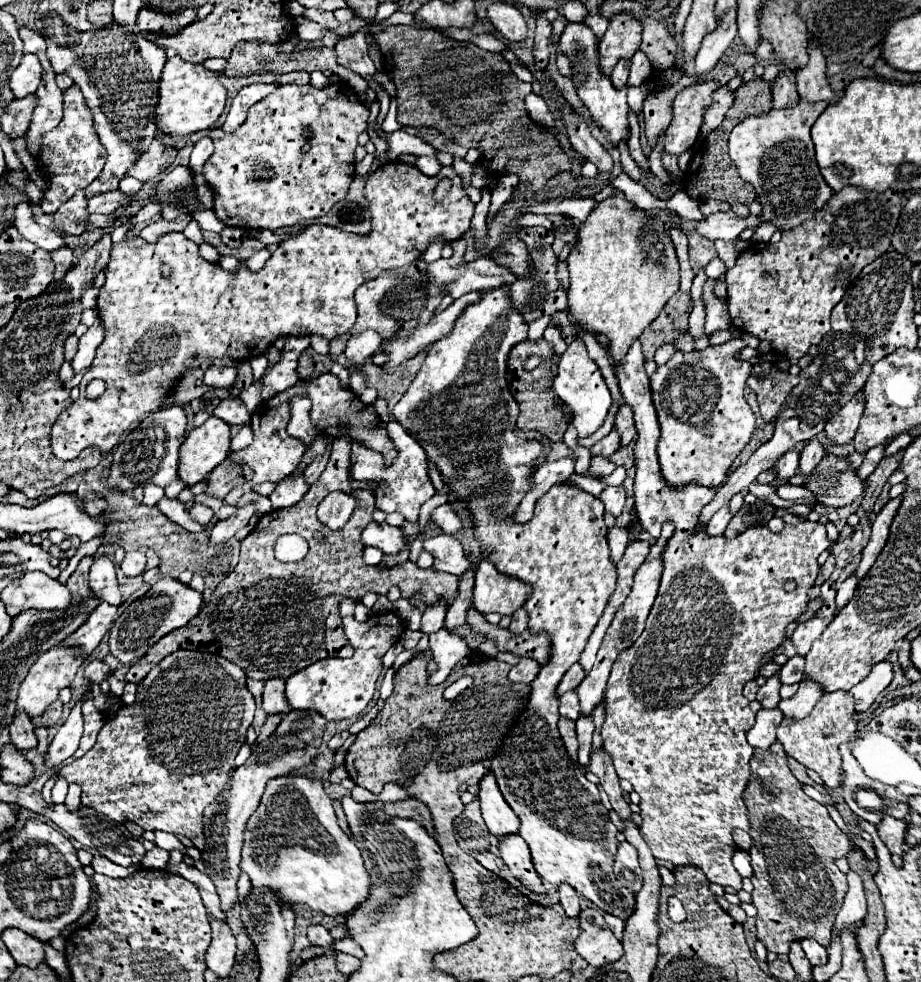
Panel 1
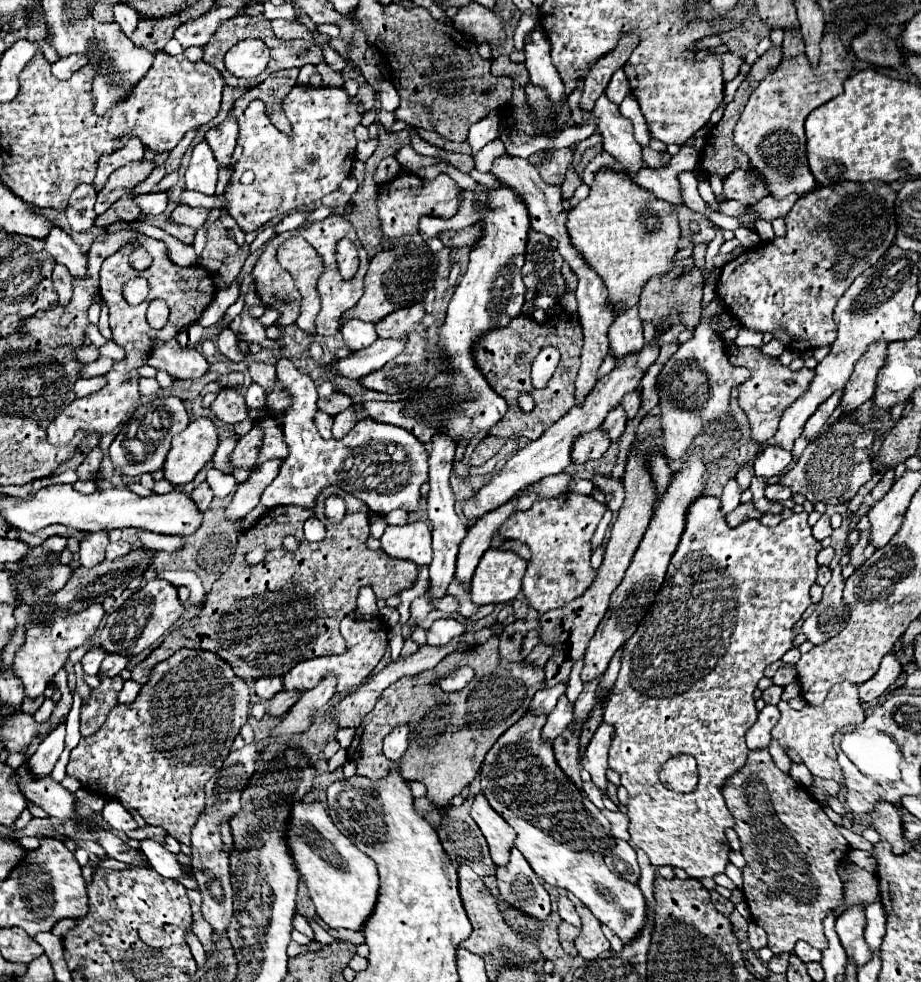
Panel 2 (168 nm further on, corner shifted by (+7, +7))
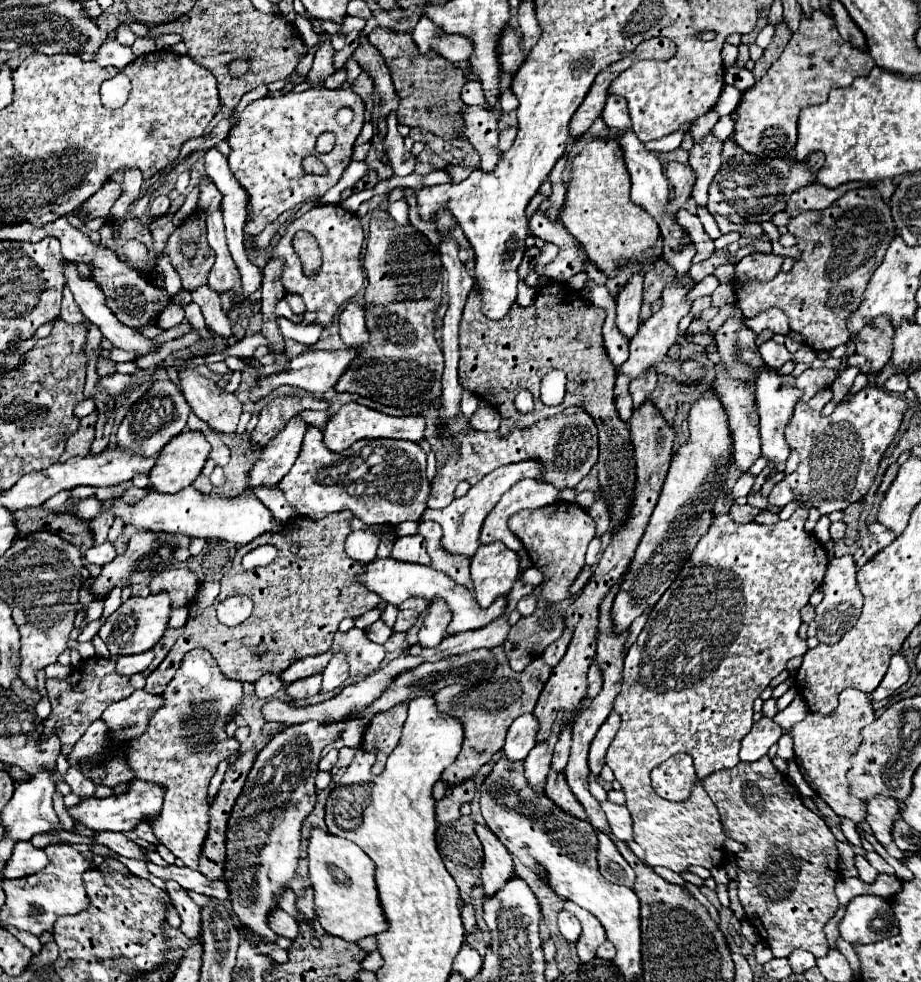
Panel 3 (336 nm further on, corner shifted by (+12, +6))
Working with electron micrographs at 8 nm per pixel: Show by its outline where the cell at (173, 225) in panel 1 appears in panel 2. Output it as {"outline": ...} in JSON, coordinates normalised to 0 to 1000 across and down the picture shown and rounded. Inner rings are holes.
{"outline":[[[194,208],[188,214],[186,224],[192,226],[192,228],[201,228],[201,230],[207,230],[207,232],[216,234],[220,230],[220,226],[225,224],[225,214],[220,214],[220,212],[207,212],[203,208]]]}

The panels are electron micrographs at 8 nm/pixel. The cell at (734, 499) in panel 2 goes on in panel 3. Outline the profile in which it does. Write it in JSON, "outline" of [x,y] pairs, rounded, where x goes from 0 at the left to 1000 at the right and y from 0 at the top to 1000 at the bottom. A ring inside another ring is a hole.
{"outline":[[[810,482],[810,484],[806,484],[806,486],[799,490],[799,494],[795,496],[793,506],[795,506],[795,508],[801,508],[801,506],[812,504],[812,502],[814,502],[817,492],[819,492],[819,484],[812,484],[812,482]]]}

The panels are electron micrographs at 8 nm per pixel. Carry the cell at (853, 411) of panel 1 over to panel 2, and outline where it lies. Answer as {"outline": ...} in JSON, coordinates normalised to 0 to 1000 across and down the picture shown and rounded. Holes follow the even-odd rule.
{"outline":[[[963,348],[944,350],[944,356],[939,356],[939,360],[928,371],[928,377],[926,377],[922,389],[917,391],[917,401],[913,407],[917,422],[931,418],[937,409],[948,405],[950,395],[952,395],[952,391],[950,391],[952,381],[957,377],[957,373],[961,371],[961,356],[963,356]]]}

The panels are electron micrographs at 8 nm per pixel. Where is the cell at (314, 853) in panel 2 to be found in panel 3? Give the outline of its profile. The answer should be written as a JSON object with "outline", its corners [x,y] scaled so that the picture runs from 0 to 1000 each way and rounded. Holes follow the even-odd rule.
{"outline":[[[339,842],[334,854],[334,879],[343,918],[343,934],[354,950],[376,958],[389,958],[419,946],[406,899],[406,879],[389,860],[350,846],[347,842]]]}

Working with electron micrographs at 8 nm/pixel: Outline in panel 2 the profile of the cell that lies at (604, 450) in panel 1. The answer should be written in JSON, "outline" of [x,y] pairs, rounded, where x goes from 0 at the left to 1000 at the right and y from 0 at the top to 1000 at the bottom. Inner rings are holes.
{"outline":[[[670,411],[670,413],[659,422],[659,426],[657,426],[657,430],[655,430],[657,438],[659,438],[661,444],[663,444],[663,450],[670,450],[670,448],[672,448],[672,444],[674,444],[676,438],[679,438],[679,430],[681,430],[679,418],[676,418],[674,411]]]}

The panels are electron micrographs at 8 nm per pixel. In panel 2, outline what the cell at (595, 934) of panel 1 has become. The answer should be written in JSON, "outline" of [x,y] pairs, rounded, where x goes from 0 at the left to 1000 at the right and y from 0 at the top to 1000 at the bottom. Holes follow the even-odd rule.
{"outline":[[[629,921],[626,929],[631,933],[633,945],[631,945],[631,951],[624,957],[624,963],[626,963],[631,976],[644,978],[650,971],[661,967],[661,959],[659,959],[659,955],[653,949],[653,939],[642,931],[642,927],[637,927],[633,921]]]}

